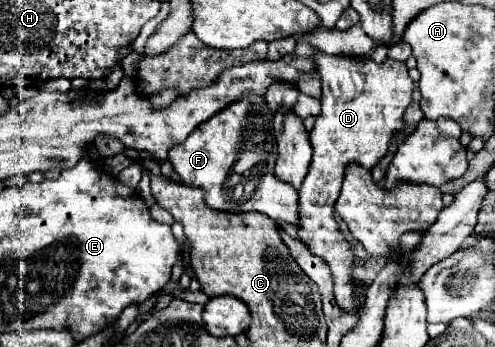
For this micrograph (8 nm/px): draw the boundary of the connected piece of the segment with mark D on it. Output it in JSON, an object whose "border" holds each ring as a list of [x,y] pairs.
{"border":[[[315,51],[313,57],[323,83],[323,95],[321,95],[323,109],[321,115],[317,115],[313,131],[309,133],[313,145],[313,161],[299,189],[299,201],[301,201],[299,239],[307,243],[313,255],[329,263],[335,281],[335,299],[341,309],[353,311],[355,293],[353,293],[351,265],[355,257],[351,253],[349,243],[339,233],[333,205],[341,191],[345,165],[357,161],[363,167],[371,169],[387,153],[391,135],[403,127],[403,111],[411,105],[413,89],[405,62],[387,58],[381,65],[377,65],[369,57],[327,55],[323,51]]]}

